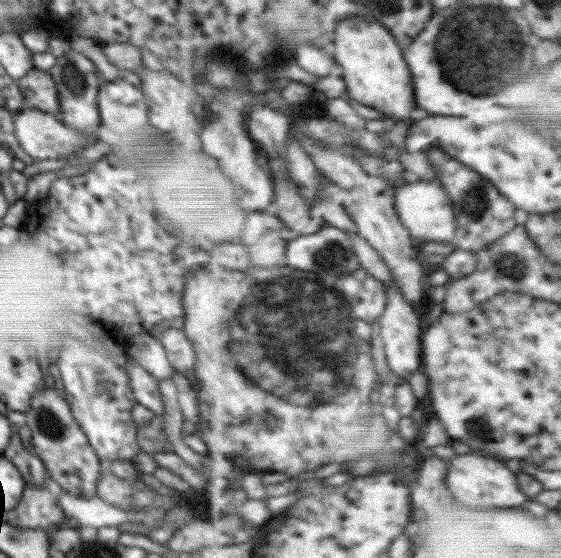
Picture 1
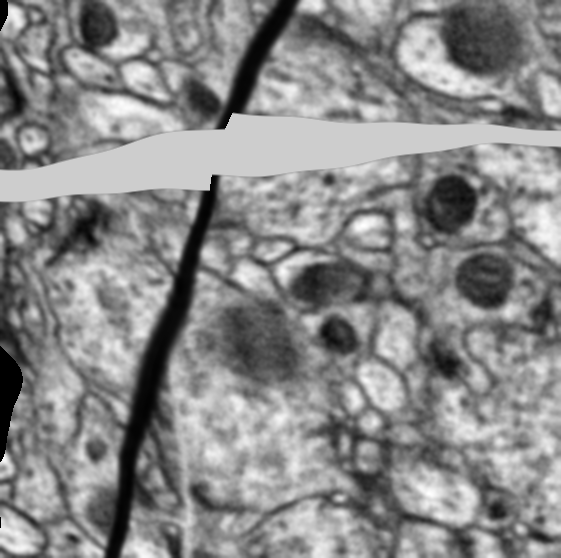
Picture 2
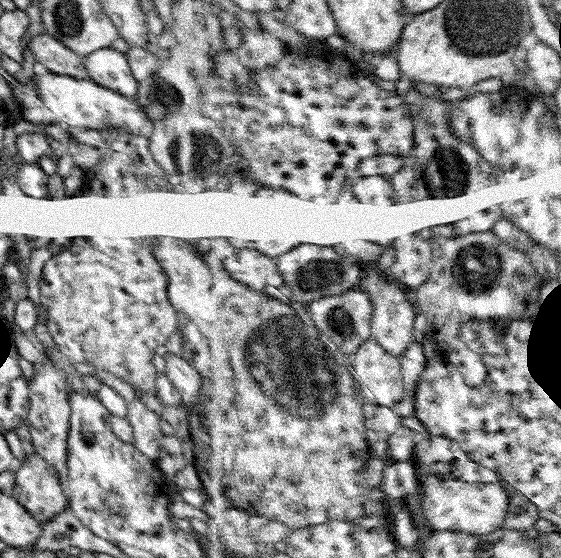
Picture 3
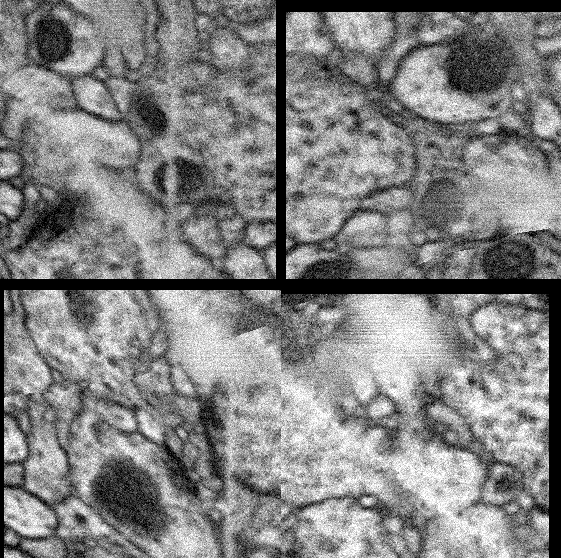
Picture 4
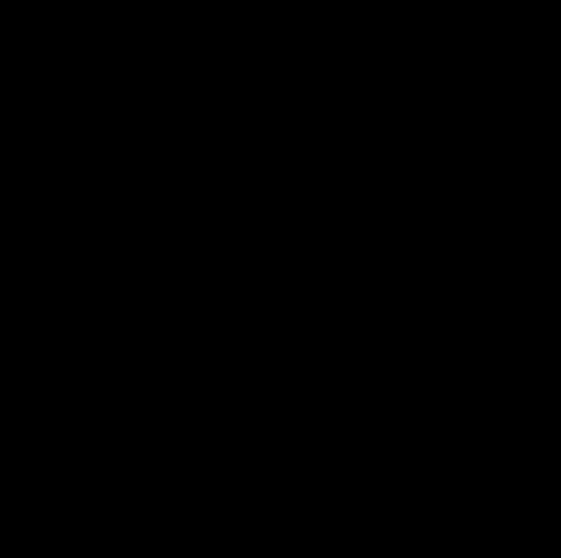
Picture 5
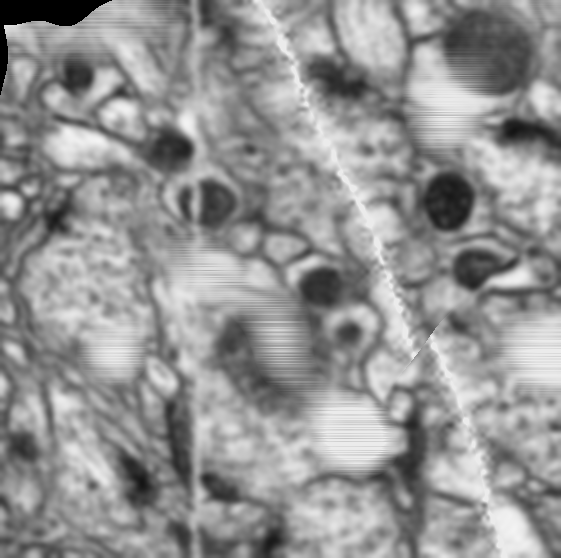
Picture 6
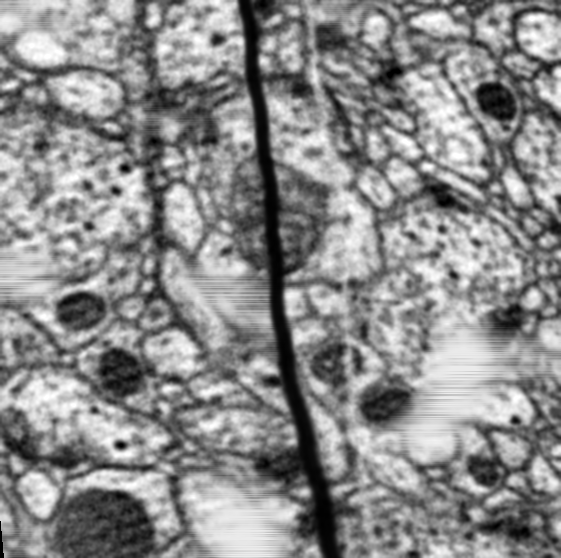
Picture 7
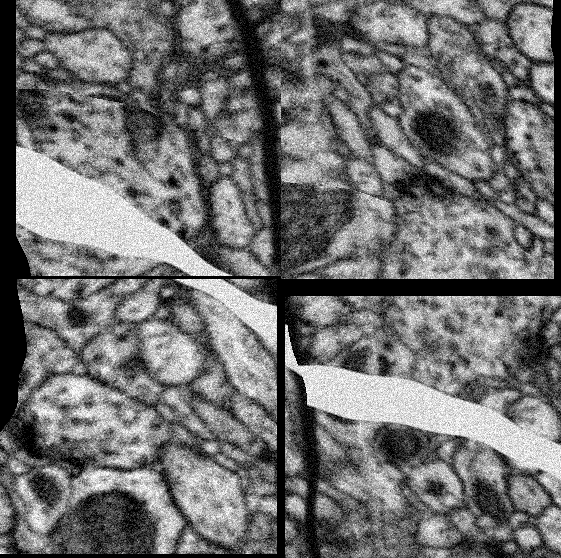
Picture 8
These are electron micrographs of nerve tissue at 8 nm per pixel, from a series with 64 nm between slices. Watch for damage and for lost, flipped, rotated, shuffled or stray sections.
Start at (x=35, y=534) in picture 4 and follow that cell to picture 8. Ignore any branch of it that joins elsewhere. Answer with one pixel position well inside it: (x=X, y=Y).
(x=537, y=32)

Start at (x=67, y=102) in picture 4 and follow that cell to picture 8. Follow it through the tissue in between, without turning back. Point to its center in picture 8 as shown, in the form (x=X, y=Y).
(x=528, y=496)

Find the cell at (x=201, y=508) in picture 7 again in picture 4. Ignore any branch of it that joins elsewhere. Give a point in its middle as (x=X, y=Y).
(x=363, y=20)

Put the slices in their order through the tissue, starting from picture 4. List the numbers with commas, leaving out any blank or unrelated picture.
4, 2, 3, 6, 7, 1, 8

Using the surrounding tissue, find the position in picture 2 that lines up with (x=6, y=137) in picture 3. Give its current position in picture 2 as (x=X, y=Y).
(x=3, y=130)

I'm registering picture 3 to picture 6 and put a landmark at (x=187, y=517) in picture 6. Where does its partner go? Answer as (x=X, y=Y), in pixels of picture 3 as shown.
(x=207, y=525)

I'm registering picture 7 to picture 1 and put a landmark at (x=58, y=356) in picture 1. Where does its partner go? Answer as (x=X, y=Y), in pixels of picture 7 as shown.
(x=494, y=169)

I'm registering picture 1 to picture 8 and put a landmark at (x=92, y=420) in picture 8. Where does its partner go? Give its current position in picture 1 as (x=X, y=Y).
(x=510, y=157)

